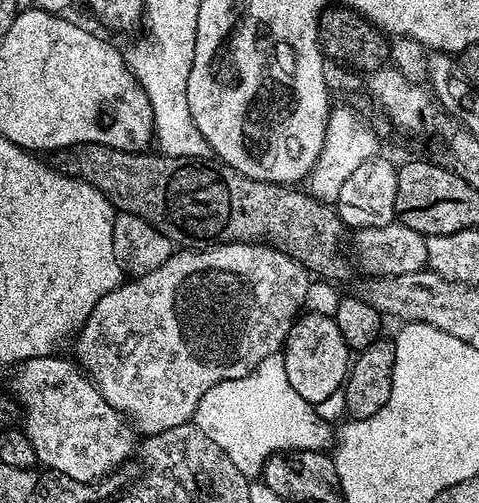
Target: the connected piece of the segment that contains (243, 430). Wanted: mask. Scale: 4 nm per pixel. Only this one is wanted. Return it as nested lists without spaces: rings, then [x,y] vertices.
[[[275,354],[264,358],[264,362],[260,362],[260,366],[253,368],[244,378],[225,380],[212,386],[212,390],[200,398],[192,423],[204,430],[204,434],[208,434],[208,438],[212,438],[212,442],[216,442],[216,446],[232,458],[240,474],[258,478],[267,458],[278,452],[321,452],[329,449],[334,432],[328,421],[318,417],[318,412],[315,405],[304,402],[304,398],[292,390],[288,370],[284,370],[284,358]]]

